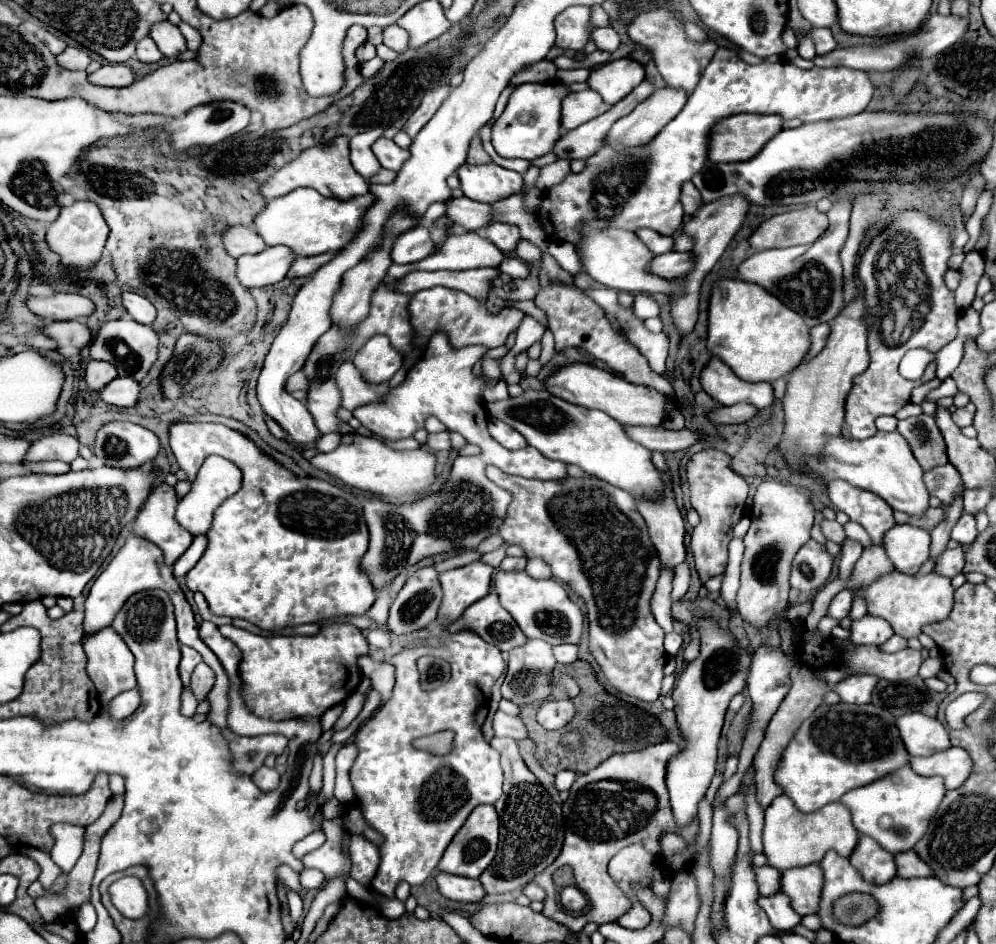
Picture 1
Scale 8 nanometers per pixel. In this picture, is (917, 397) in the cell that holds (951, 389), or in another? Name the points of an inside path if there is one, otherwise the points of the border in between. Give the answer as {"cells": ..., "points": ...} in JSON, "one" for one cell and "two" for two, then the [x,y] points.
{"cells":"two","points":[[927,400],[929,392],[933,391],[934,389],[937,389],[941,385],[941,381]]}

